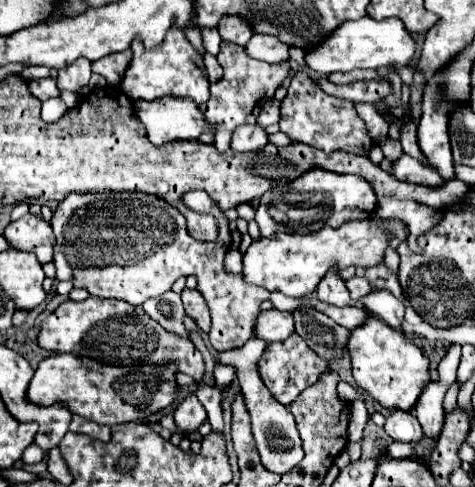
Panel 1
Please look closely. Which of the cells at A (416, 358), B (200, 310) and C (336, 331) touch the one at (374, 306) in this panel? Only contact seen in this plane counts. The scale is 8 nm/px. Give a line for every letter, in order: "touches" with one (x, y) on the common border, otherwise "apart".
A: touches (384, 321)
B: apart
C: apart

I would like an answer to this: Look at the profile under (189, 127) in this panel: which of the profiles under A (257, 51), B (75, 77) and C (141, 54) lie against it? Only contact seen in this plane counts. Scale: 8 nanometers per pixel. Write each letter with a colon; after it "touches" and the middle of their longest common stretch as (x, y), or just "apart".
A: apart
B: apart
C: touches (168, 96)

